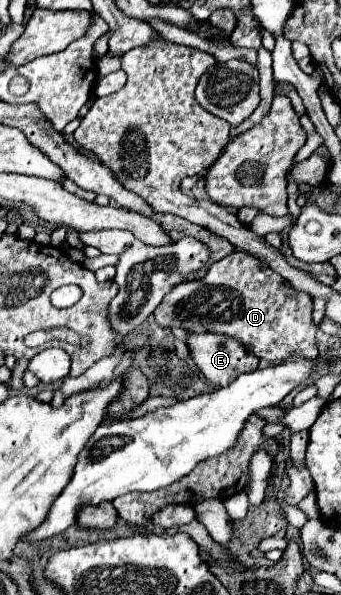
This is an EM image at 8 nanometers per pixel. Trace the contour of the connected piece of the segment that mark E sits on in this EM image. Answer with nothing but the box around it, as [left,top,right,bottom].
[188,333,260,387]

